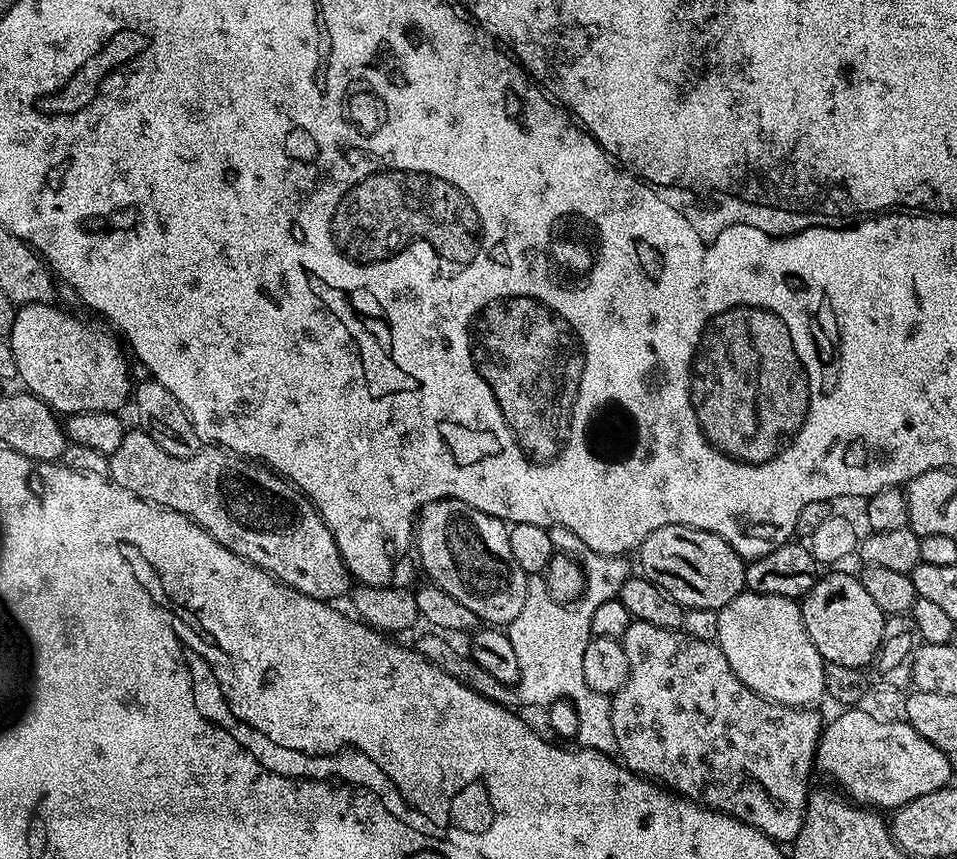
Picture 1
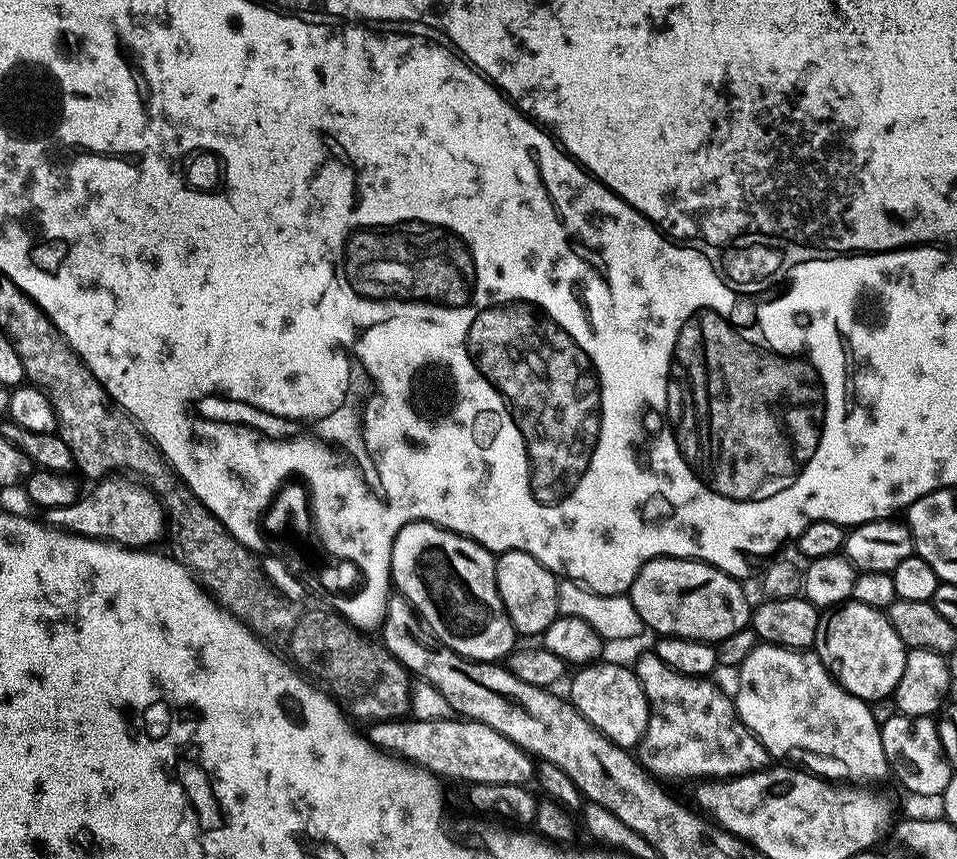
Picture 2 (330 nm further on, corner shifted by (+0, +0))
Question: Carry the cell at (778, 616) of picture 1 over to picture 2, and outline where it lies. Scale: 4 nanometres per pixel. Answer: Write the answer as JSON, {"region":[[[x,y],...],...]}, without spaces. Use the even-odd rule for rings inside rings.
{"region":[[[763,642],[757,643],[746,662],[738,669],[740,685],[734,691],[736,713],[740,721],[756,735],[758,742],[768,751],[769,757],[788,756],[791,752],[813,752],[816,756],[829,756],[844,764],[853,781],[889,779],[890,769],[886,762],[886,750],[882,750],[880,725],[874,722],[869,701],[850,694],[826,670],[815,651],[783,648]]]}

